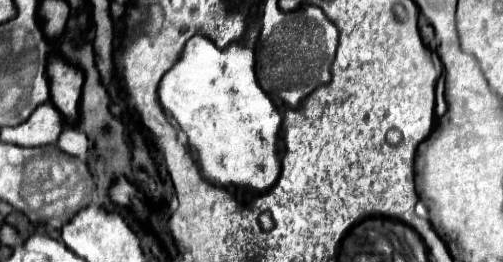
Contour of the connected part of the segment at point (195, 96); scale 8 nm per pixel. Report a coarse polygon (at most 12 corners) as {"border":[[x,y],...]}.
{"border":[[190,37],[158,87],[202,177],[268,191],[282,117],[244,41]]}

